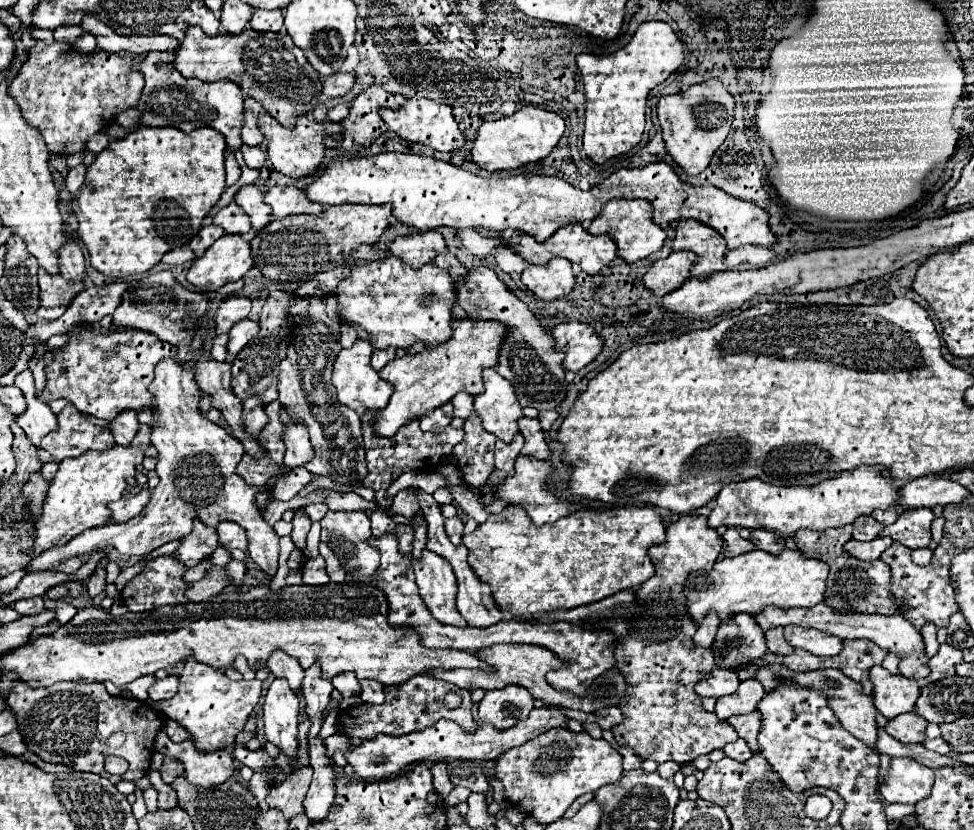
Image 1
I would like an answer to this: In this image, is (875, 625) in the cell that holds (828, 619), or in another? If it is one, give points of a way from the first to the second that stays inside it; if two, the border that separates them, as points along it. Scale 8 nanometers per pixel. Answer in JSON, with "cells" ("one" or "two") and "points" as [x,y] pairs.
{"cells":"one","points":[[851,619]]}

